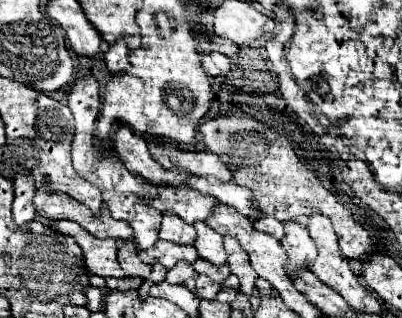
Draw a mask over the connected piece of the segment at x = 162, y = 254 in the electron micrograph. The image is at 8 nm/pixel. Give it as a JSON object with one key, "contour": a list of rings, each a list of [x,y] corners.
{"contour":[[[157,241],[155,247],[147,249],[147,251],[137,251],[141,261],[151,263],[151,261],[159,261],[163,267],[171,269],[175,263],[179,261],[187,261],[189,265],[193,265],[199,259],[199,253],[193,245],[177,245],[171,241]]]}

